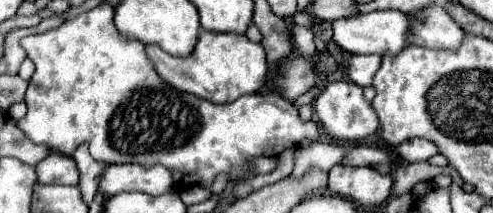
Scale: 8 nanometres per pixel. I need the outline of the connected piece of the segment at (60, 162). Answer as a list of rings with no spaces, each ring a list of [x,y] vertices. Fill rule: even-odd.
[[[61,153],[47,155],[37,167],[37,181],[45,185],[77,185],[79,173],[71,157],[61,157]]]

